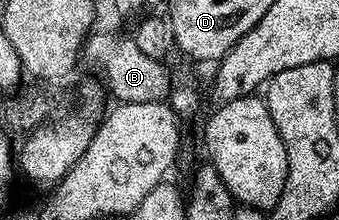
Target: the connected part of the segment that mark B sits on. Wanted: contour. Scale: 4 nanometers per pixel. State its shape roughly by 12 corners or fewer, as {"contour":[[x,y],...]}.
{"contour":[[90,33],[84,61],[123,102],[164,102],[164,61],[132,36]]}

